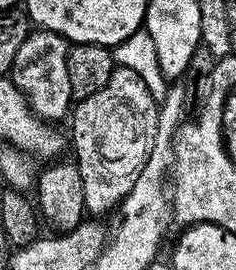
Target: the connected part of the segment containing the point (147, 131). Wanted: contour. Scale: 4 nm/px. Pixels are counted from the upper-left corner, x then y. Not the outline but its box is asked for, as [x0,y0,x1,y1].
[68,67,159,214]

